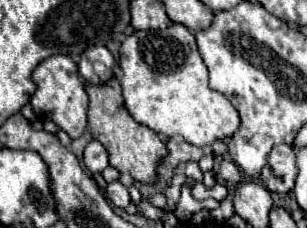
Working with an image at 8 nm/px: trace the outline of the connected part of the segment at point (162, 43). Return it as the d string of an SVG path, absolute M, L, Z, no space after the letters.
M171 23L163 31L137 31L135 35L129 35L121 45L119 65L123 69L121 87L123 87L125 107L137 123L149 127L151 131L163 137L181 135L187 143L203 147L215 143L217 139L231 137L239 129L241 125L239 113L231 105L231 101L223 93L217 93L207 87L207 67L199 55L193 31L189 31L185 25Z

